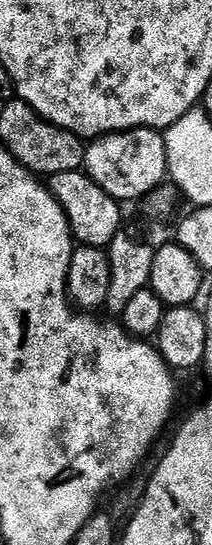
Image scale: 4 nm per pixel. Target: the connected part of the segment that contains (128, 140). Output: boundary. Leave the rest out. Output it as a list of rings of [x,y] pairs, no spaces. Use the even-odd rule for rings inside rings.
[[[135,127],[132,131],[118,131],[87,144],[83,170],[88,178],[98,184],[107,195],[117,201],[140,199],[152,194],[165,182],[169,174],[169,144],[159,130],[151,127]]]

